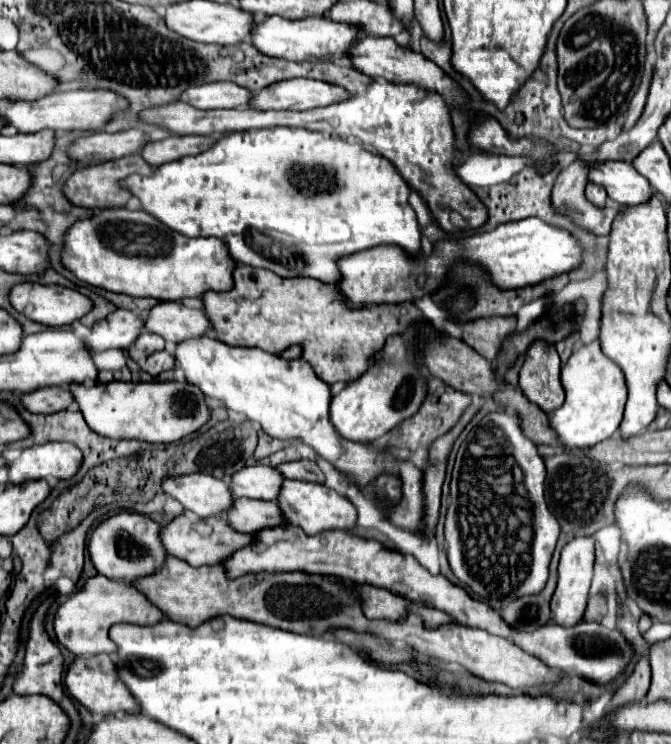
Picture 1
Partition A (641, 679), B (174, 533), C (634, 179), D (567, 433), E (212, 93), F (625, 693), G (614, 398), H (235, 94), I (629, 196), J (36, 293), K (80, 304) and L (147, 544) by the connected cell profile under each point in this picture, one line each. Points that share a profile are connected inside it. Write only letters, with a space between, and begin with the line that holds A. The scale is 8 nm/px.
A F
B
C I
D G
E H
J K
L

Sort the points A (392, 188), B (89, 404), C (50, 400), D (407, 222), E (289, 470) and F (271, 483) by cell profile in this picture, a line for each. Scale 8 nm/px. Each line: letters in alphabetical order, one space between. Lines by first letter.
A D
B
C
E
F

